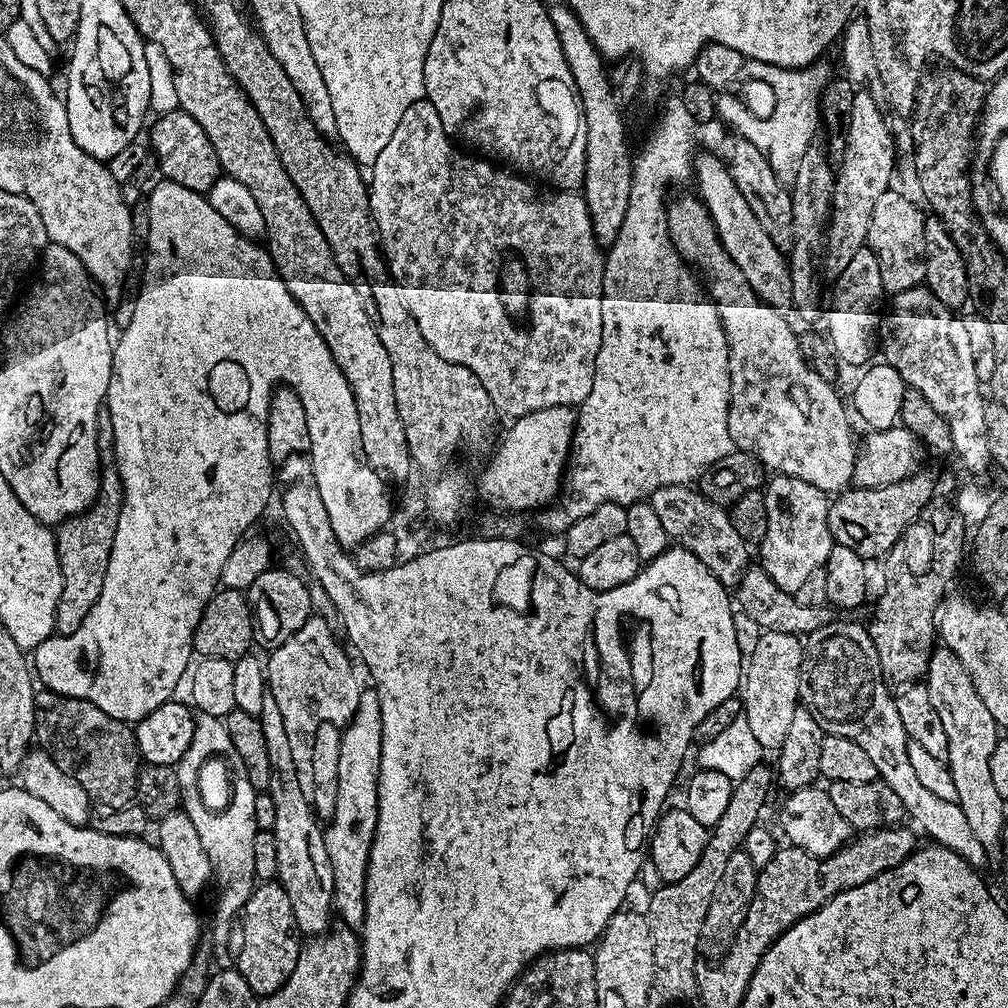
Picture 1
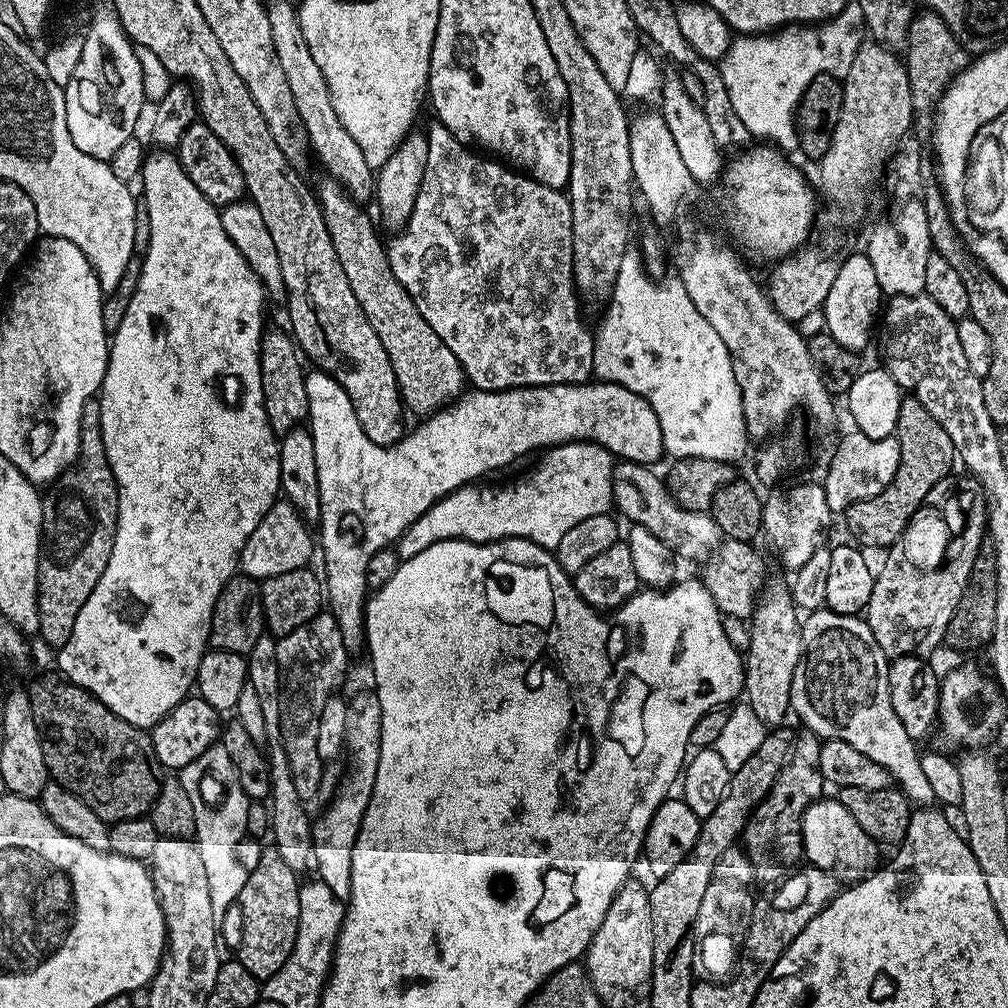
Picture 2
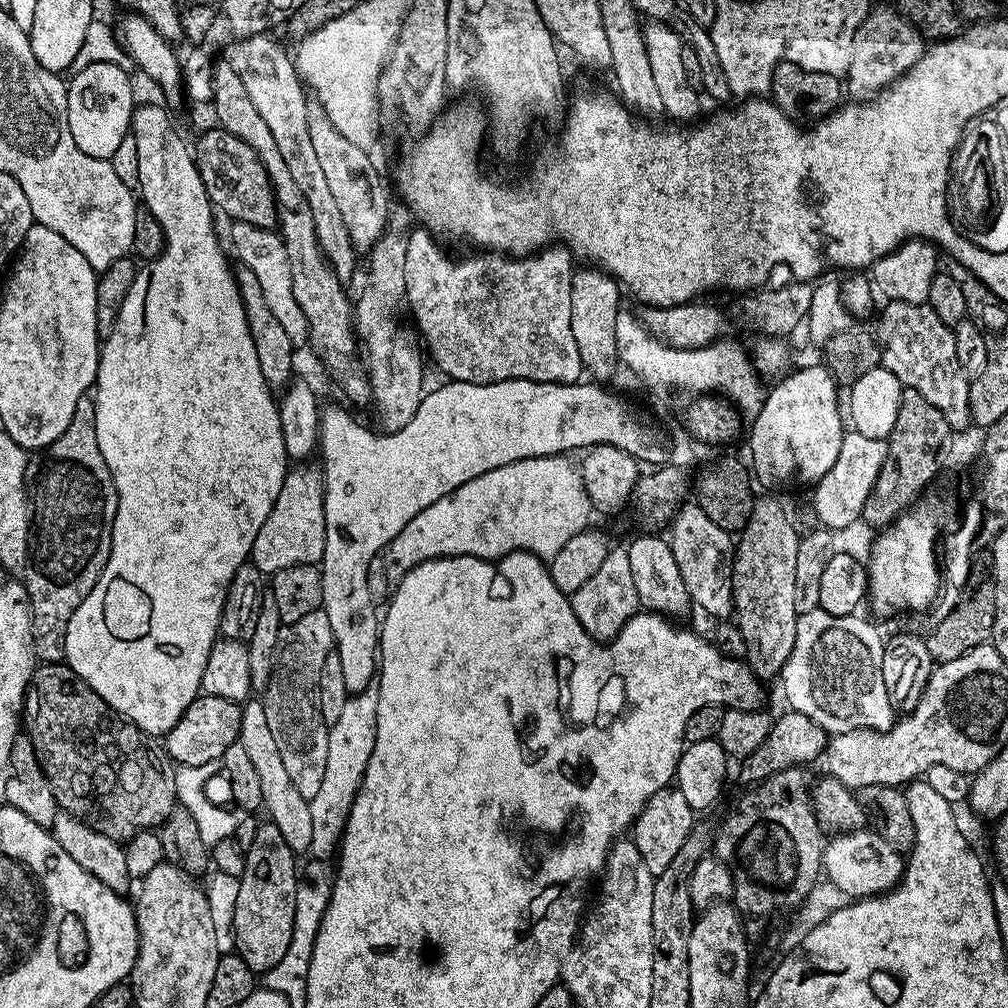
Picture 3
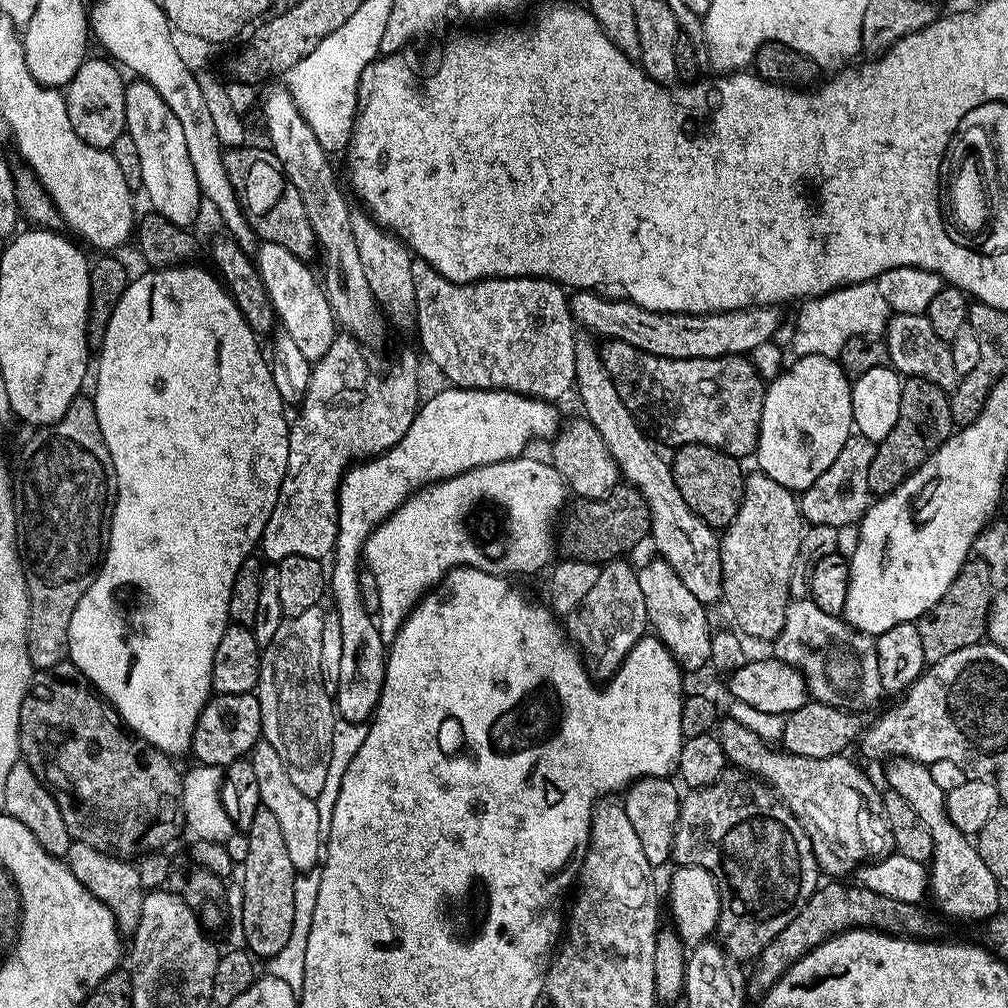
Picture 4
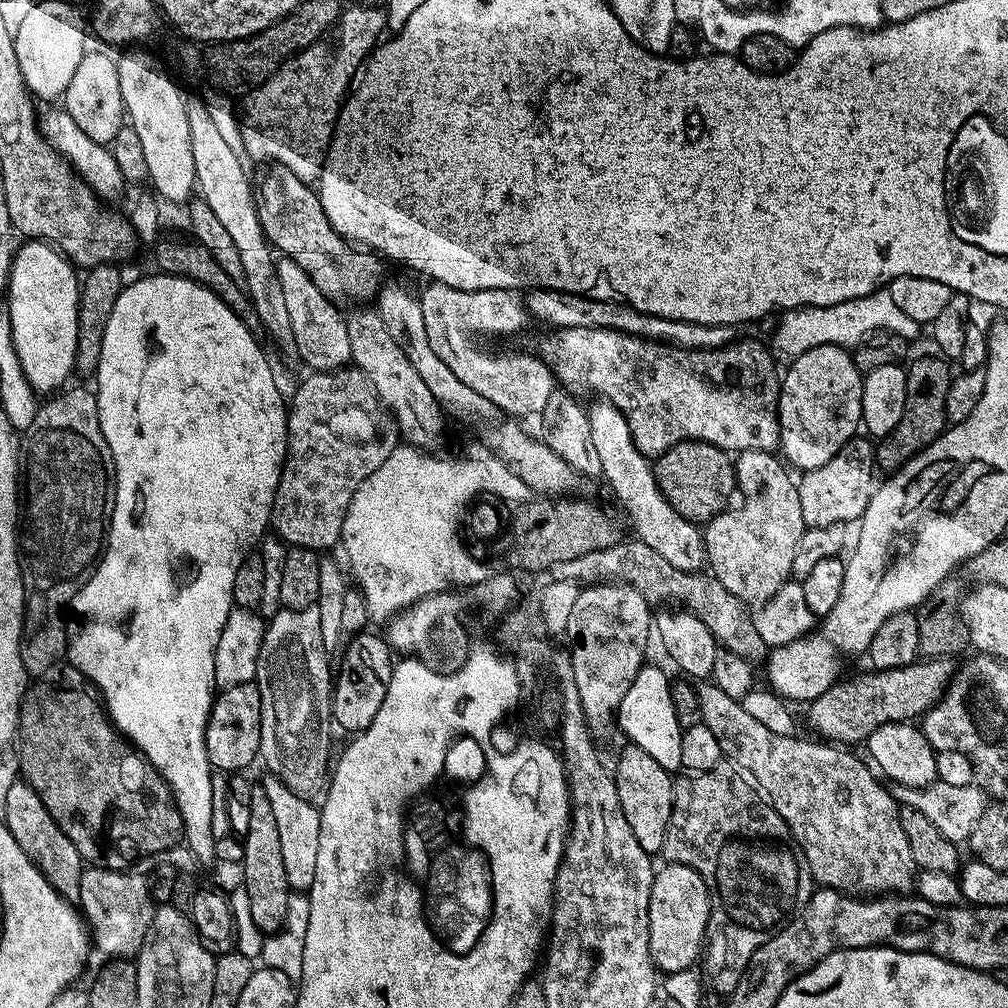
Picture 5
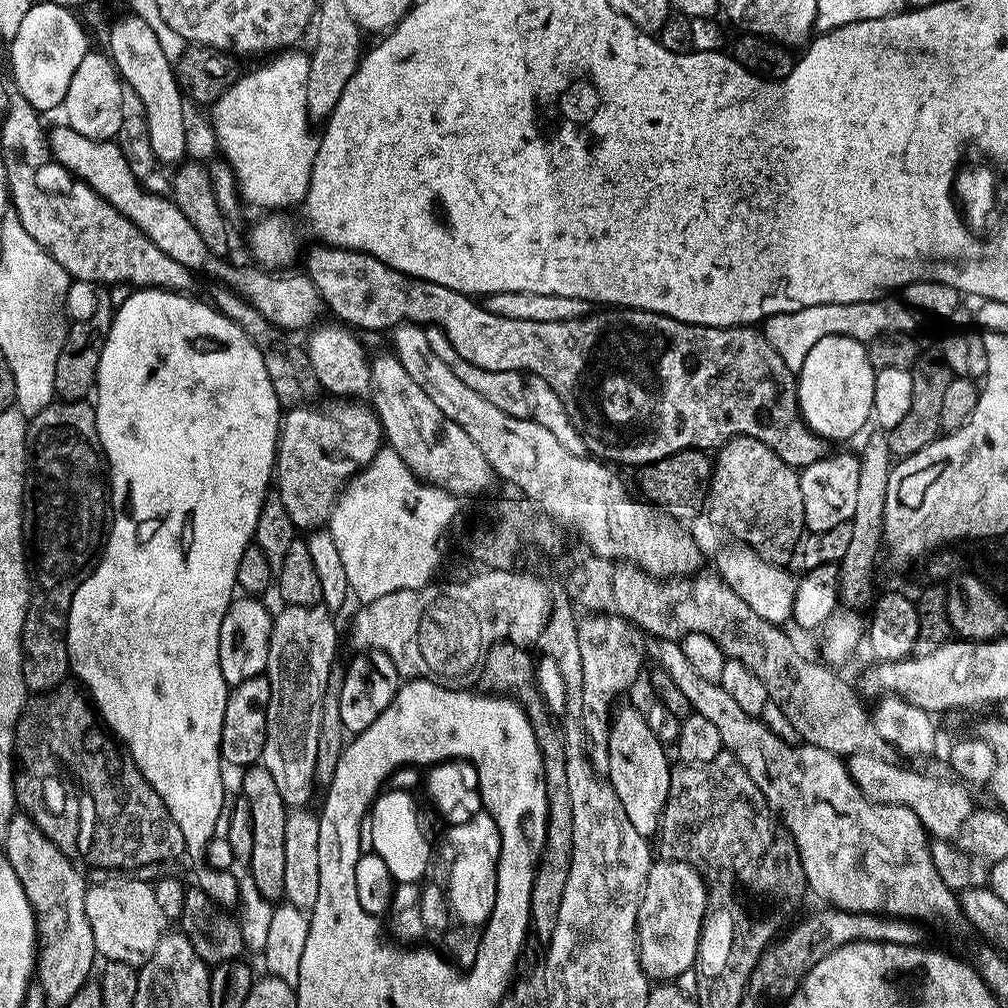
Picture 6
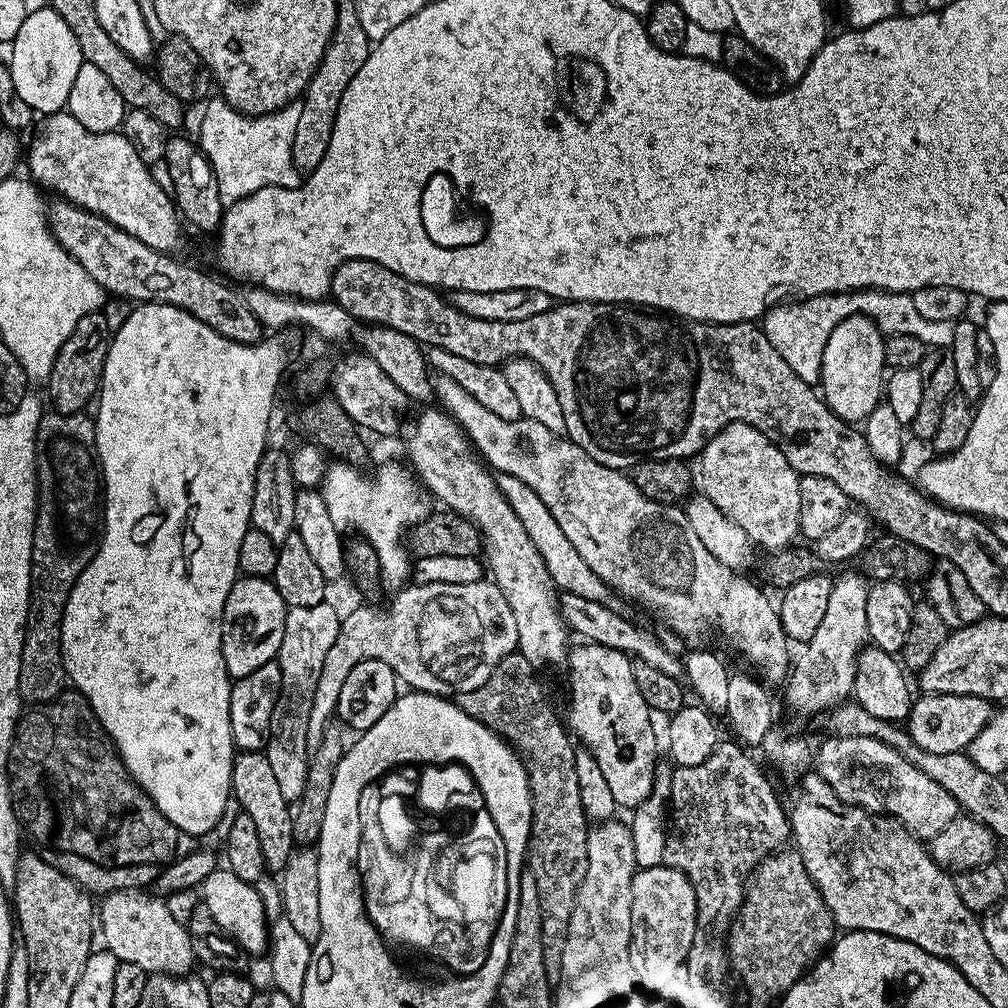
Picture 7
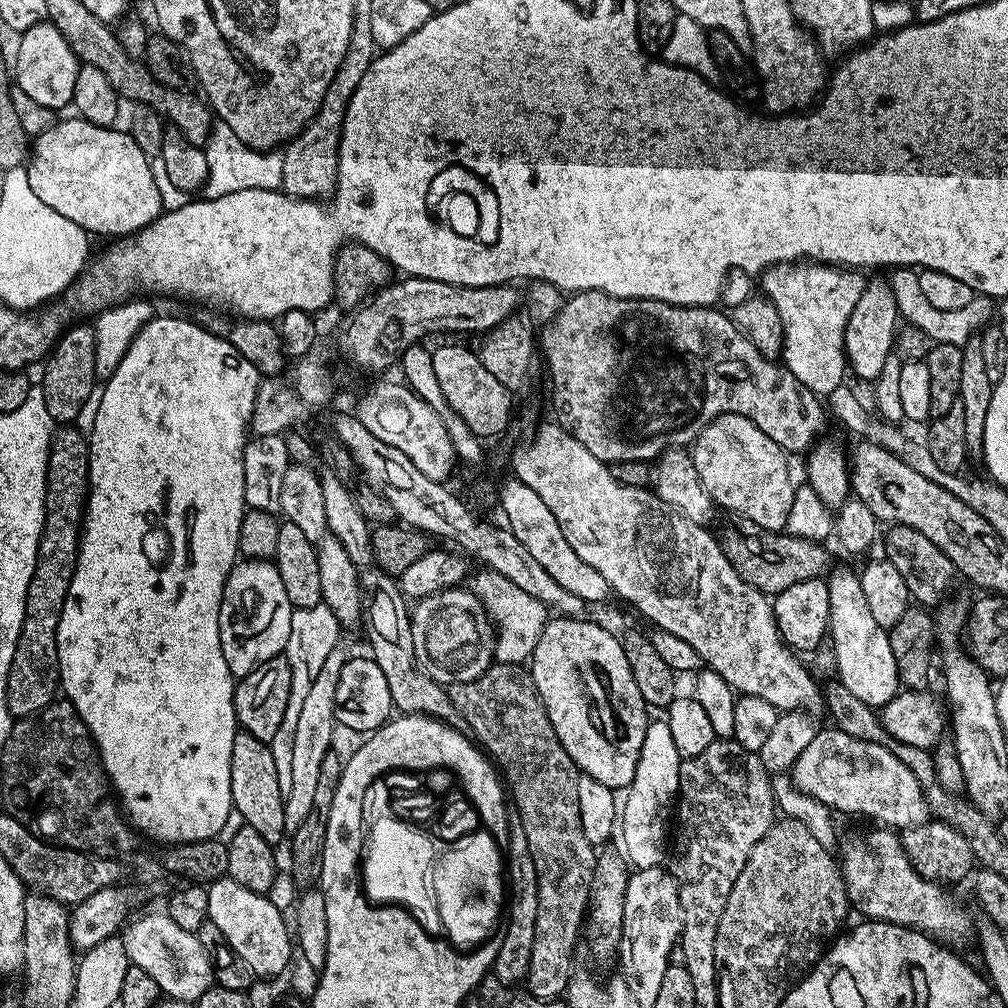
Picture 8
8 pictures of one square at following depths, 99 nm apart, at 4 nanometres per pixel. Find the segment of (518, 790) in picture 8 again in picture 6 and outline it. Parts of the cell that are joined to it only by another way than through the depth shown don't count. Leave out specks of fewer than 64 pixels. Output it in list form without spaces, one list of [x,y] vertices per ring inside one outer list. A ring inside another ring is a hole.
[[[511,642],[494,644],[488,652],[484,663],[483,683],[488,683],[493,693],[503,694],[517,701],[532,724],[536,741],[540,747],[544,763],[544,781],[546,782],[546,798],[548,799],[548,833],[544,839],[544,847],[535,867],[536,877],[532,883],[532,894],[528,905],[532,911],[530,921],[534,936],[541,942],[551,940],[554,926],[558,926],[558,906],[562,906],[562,890],[566,890],[566,874],[570,874],[570,858],[572,857],[572,811],[570,810],[570,786],[566,782],[566,750],[561,729],[552,725],[548,717],[548,708],[540,697],[540,692],[532,683],[536,680],[536,668],[532,665],[532,656],[527,647]]]

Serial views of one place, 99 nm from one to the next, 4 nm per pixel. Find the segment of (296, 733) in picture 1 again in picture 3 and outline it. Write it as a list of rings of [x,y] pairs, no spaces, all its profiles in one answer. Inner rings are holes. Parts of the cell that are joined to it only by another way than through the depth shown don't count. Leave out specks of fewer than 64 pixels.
[[[323,610],[306,614],[298,622],[281,627],[276,647],[276,665],[267,688],[262,693],[262,703],[274,742],[282,753],[282,762],[294,781],[298,794],[308,801],[321,789],[326,771],[327,734],[329,725],[320,713],[320,679],[326,658],[334,651],[330,618]]]

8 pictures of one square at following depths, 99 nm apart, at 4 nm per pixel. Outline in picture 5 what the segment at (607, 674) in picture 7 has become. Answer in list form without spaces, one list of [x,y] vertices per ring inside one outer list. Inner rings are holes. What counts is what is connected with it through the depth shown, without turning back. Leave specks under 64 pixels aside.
[[[639,742],[631,743],[617,743],[610,756],[610,771],[614,778],[614,790],[618,790],[618,806],[622,806],[622,814],[626,818],[626,826],[630,826],[630,834],[634,834],[634,839],[644,852],[652,854],[660,847],[660,839],[668,821],[668,809],[672,806],[672,776],[664,773],[667,771],[660,767],[660,760],[653,752]]]

